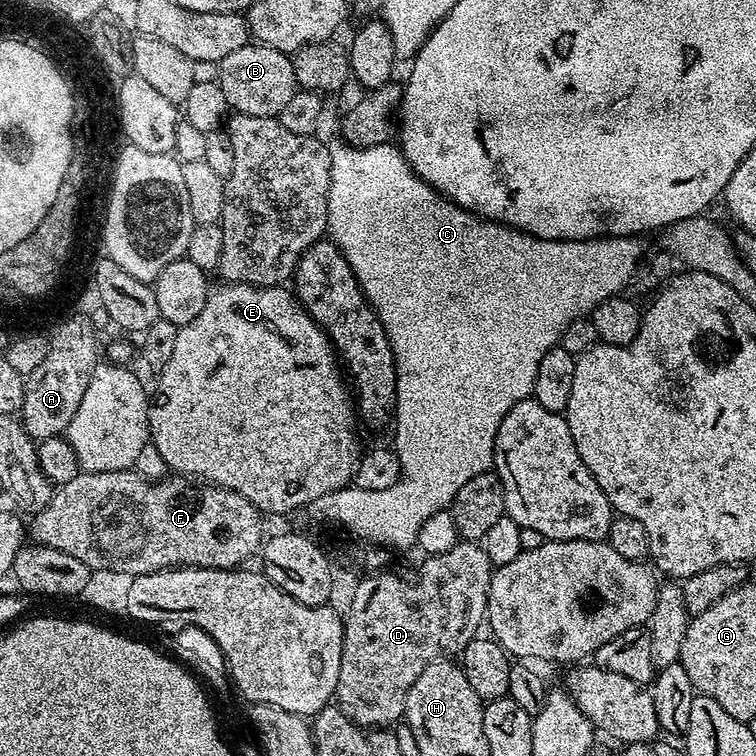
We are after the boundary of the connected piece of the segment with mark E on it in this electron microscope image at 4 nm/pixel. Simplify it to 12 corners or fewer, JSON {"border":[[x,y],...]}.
{"border":[[287,287],[179,325],[151,447],[292,512],[349,487],[354,404]]}

